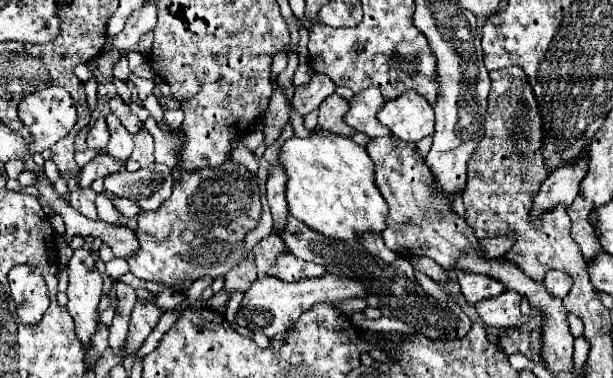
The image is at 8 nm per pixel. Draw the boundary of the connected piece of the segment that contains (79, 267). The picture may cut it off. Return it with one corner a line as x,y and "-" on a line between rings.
81,248
73,252
69,260
69,288
67,288
67,310
75,322
75,334
83,344
85,352
91,350
91,336
97,332
97,306
103,292
101,276
95,268
91,252

